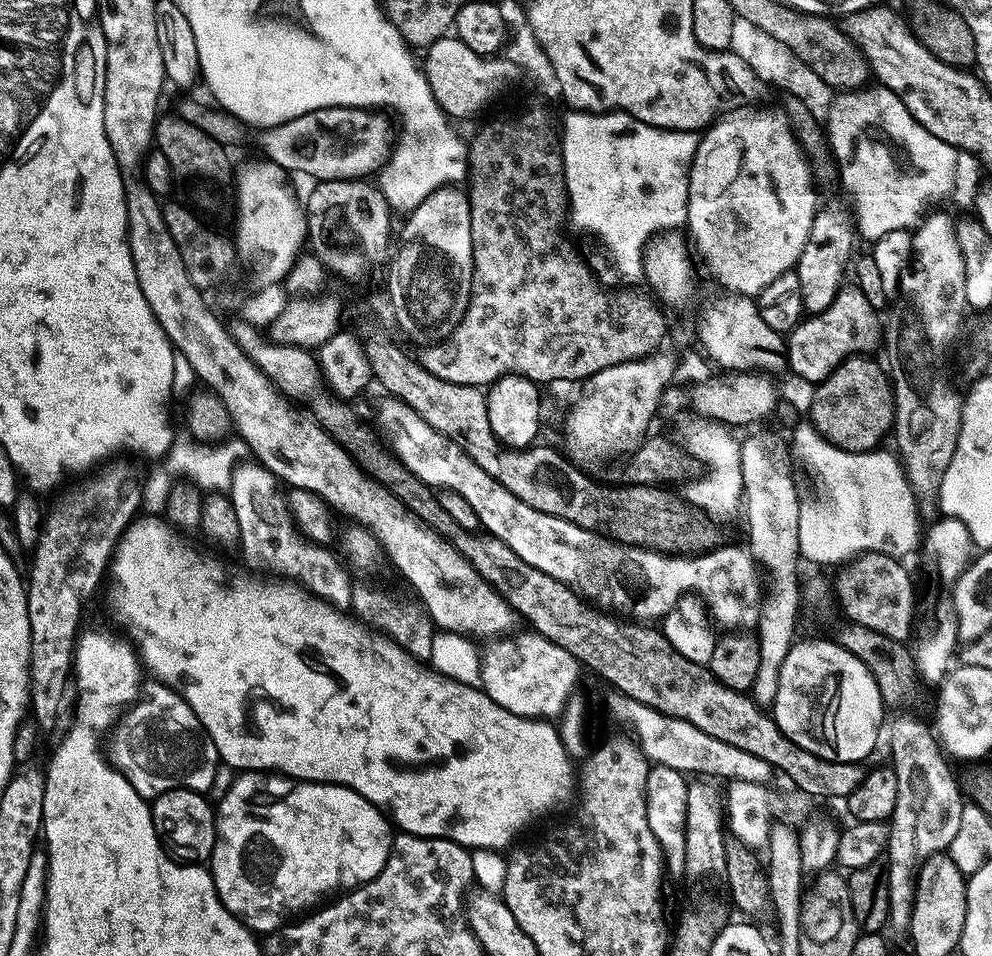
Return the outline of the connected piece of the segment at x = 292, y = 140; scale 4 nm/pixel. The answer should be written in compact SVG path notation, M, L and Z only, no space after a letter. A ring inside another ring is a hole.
M328 107L322 110L308 111L290 122L276 127L261 129L257 133L257 144L265 159L274 161L289 174L301 172L304 176L313 176L313 181L322 180L358 180L371 177L371 172L379 173L391 157L396 137L387 113L375 109L354 107Z

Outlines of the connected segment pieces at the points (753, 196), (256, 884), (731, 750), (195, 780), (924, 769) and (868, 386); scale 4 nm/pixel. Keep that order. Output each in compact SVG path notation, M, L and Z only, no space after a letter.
M748 120L745 124L728 124L725 128L716 128L712 126L700 136L700 145L692 159L692 169L688 175L688 223L687 231L692 231L692 240L696 243L696 248L700 251L702 259L708 263L708 268L712 271L717 282L722 284L729 293L737 296L751 296L753 298L760 295L778 274L786 274L793 271L802 254L802 246L810 238L810 226L814 222L818 211L816 205L816 188L812 185L814 181L814 172L810 167L810 161L804 154L804 149L796 141L791 129L786 126L775 124L772 120Z
M240 772L237 777L225 790L220 808L218 804L215 809L217 842L210 871L222 906L253 933L275 933L288 918L284 916L319 905L327 892L339 893L368 884L386 866L394 828L389 817L362 794L341 784L315 784L272 772Z
M615 690L609 693L609 714L632 727L631 735L643 750L645 761L653 765L670 766L670 770L685 774L693 772L691 775L696 778L721 776L724 782L741 779L743 782L767 785L768 779L774 776L774 769L762 758L754 758L754 754L746 754L746 750L730 746L730 742L718 742L718 738L710 738L710 734L698 730L698 726L690 726L690 722L682 718L667 716L665 712L659 712L638 702L633 696L623 696Z
M151 683L143 685L138 699L111 729L112 741L109 744L107 741L106 752L112 767L145 798L155 798L175 788L207 793L207 788L216 780L216 771L222 768L214 742L204 731L194 710L190 710L188 703L175 690L167 684Z
M900 714L896 721L892 724L892 733L888 736L888 744L892 747L892 760L890 760L890 766L894 770L894 774L898 778L898 802L894 802L894 814L890 823L887 825L888 830L888 842L886 847L886 867L888 869L888 910L890 913L891 923L904 924L907 925L912 918L912 900L916 897L916 874L921 864L929 857L933 856L935 852L943 852L947 850L950 846L950 842L954 842L954 834L958 834L958 826L960 825L962 819L962 810L964 809L966 803L966 797L962 791L961 781L952 773L952 768L948 763L950 763L949 757L946 755L943 748L940 747L940 741L933 729L928 728L920 720L915 720L914 717L908 716L912 714Z
M868 354L844 360L825 380L815 385L808 416L822 439L850 452L869 452L884 444L884 435L891 433L896 419L896 403L892 400L889 373Z

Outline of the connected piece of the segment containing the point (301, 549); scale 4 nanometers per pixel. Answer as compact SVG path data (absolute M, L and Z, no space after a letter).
M259 462L244 463L237 463L233 467L237 468L232 472L232 488L230 487L234 512L238 514L239 547L244 548L250 559L265 564L268 567L265 569L295 580L312 595L322 597L327 604L341 610L351 609L354 580L348 577L343 562L331 552L331 547L308 539L300 531L288 508L285 489L275 474Z

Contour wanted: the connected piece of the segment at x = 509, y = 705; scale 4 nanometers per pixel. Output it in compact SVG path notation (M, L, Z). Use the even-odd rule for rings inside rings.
M523 631L492 638L485 643L488 645L482 648L480 684L491 700L516 716L559 717L564 705L577 691L576 679L582 673L582 665L569 652L562 650L562 646L554 646L554 642L542 634Z

